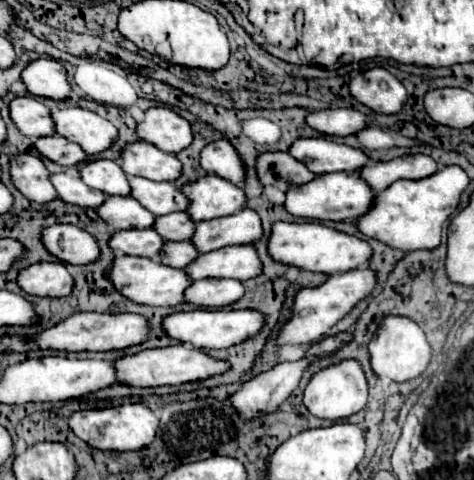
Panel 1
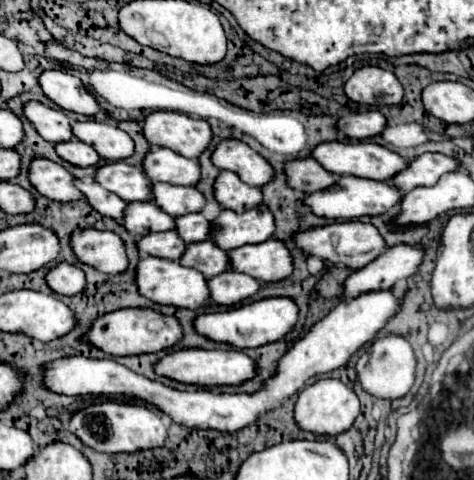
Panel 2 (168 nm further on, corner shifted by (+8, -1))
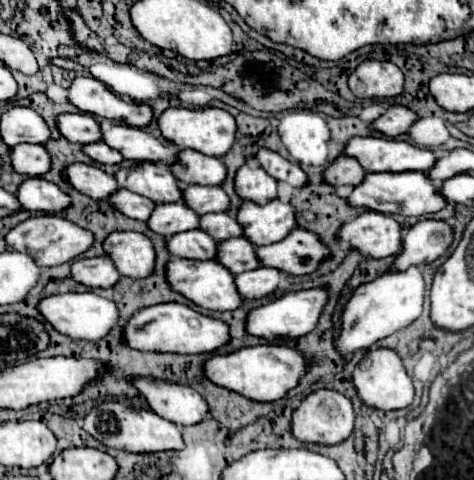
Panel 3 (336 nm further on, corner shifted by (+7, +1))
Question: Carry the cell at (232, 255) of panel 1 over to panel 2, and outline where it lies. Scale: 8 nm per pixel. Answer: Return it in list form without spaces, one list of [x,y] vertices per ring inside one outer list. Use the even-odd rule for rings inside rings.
[[[266,240],[252,246],[242,246],[232,252],[230,268],[256,278],[258,282],[278,282],[292,274],[292,258],[280,240]]]

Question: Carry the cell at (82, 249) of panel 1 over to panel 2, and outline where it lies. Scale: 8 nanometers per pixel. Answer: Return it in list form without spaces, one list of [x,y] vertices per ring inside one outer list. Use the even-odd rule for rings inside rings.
[[[76,228],[70,234],[70,248],[82,264],[106,274],[120,274],[128,266],[122,240],[114,232]]]

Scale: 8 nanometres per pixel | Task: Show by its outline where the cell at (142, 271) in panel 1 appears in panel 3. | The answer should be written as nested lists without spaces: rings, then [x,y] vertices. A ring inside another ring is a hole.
[[[173,258],[167,266],[167,280],[173,286],[175,292],[183,294],[197,306],[205,310],[235,310],[243,304],[243,296],[237,292],[235,286],[235,274],[229,272],[221,262],[217,260],[181,260]]]

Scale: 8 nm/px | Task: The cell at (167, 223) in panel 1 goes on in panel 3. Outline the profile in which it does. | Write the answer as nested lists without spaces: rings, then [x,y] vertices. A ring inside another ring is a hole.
[[[227,212],[201,216],[201,230],[205,230],[209,236],[217,238],[217,242],[243,234],[243,226],[237,222],[235,216],[229,216]]]

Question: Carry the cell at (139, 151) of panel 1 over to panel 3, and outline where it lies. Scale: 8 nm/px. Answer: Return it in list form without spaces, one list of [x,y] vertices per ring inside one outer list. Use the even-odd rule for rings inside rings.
[[[183,150],[181,162],[171,166],[177,178],[185,184],[203,184],[203,186],[219,186],[227,178],[227,166],[223,160],[201,154],[197,150]]]

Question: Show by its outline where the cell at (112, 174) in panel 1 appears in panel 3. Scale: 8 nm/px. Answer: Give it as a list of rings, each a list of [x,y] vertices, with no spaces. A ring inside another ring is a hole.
[[[139,162],[133,166],[123,166],[115,174],[121,188],[133,190],[137,194],[145,194],[147,198],[153,198],[157,204],[165,202],[177,202],[183,198],[179,180],[173,176],[173,172],[165,166],[157,166],[153,162]]]

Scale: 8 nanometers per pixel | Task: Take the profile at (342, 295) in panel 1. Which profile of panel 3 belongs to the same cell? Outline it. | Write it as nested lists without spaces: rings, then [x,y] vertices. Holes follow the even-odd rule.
[[[421,220],[403,238],[403,250],[391,270],[425,266],[435,262],[453,244],[453,226],[445,220]]]

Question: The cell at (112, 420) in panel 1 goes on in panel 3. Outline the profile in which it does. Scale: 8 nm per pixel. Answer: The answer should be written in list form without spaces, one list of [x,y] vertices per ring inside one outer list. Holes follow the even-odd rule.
[[[103,402],[103,404],[95,406],[85,416],[83,430],[89,432],[93,438],[97,438],[105,446],[125,450],[125,452],[135,452],[135,454],[185,448],[181,430],[173,422],[157,416],[153,410],[135,410],[135,408],[127,408],[119,402]]]

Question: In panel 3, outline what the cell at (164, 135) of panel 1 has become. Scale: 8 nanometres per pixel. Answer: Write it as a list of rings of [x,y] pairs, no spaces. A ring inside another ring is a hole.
[[[167,108],[161,118],[159,118],[159,130],[169,138],[171,142],[177,142],[181,148],[191,148],[191,150],[201,150],[203,154],[223,158],[233,142],[235,142],[235,132],[237,132],[237,122],[235,118],[221,110],[221,108]]]

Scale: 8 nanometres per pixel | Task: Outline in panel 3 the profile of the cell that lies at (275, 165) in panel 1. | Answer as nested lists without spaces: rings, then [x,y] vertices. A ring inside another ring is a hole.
[[[341,156],[337,158],[327,170],[325,170],[325,180],[333,186],[359,186],[367,176],[367,170],[351,156]]]

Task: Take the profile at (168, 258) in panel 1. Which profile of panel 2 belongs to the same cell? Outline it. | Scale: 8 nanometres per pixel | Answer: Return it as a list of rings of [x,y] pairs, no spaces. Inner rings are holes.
[[[210,240],[186,244],[186,250],[180,256],[180,264],[186,268],[196,268],[206,278],[212,278],[230,268],[228,252],[216,248]]]

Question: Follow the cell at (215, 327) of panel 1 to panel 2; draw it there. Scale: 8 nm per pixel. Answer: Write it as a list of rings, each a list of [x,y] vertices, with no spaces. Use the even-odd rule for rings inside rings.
[[[266,298],[266,300],[242,304],[240,308],[226,310],[226,312],[200,314],[194,318],[192,324],[194,324],[194,330],[204,338],[212,342],[232,344],[244,350],[244,348],[258,348],[262,344],[280,340],[296,324],[296,318],[298,318],[298,308],[290,298]]]

